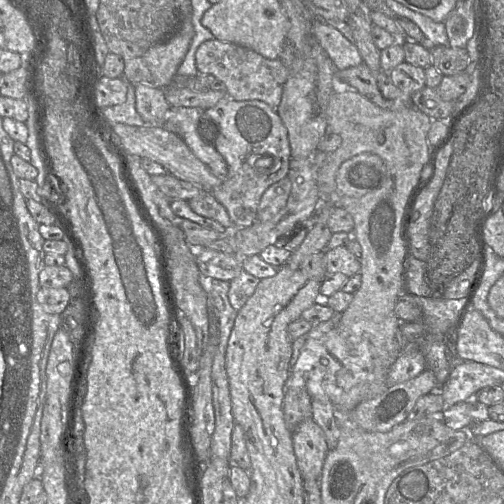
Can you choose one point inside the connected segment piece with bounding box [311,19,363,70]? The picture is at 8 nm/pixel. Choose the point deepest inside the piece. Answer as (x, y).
(344, 54)

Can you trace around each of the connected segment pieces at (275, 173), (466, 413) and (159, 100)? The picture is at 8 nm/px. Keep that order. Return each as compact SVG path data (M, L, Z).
M230 97L221 99L215 106L204 111L202 127L205 128L205 136L225 159L228 169L226 178L211 190L211 194L225 207L237 228L250 227L255 221L263 193L288 174L291 154L287 130L277 112L265 102L260 100L236 101Z
M474 399L445 407L439 416L445 425L453 430L470 428L474 422L489 419L488 407Z
M142 83L135 85L136 110L146 125L162 126L170 105L163 88Z

